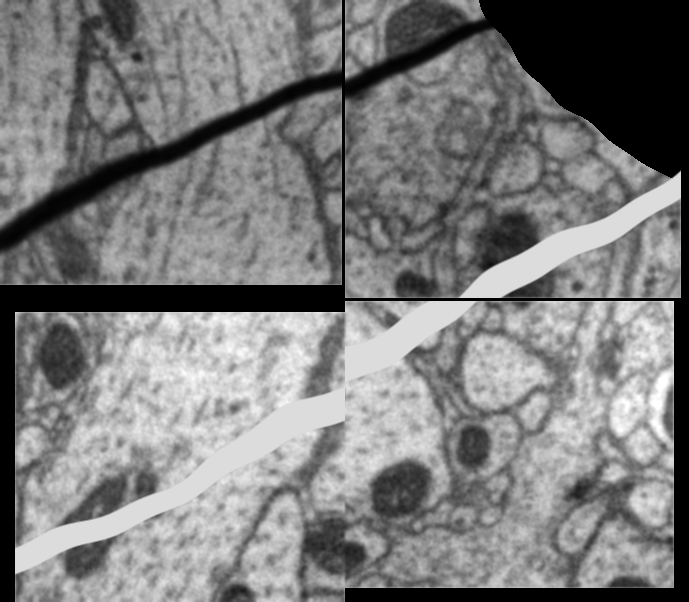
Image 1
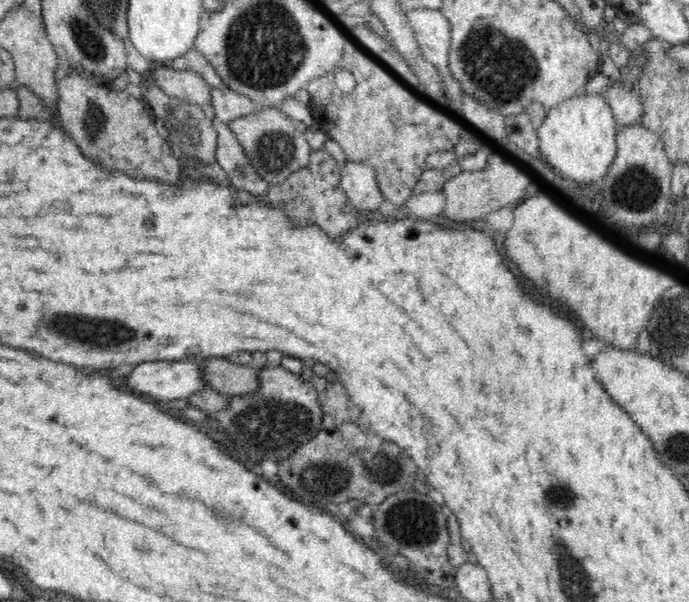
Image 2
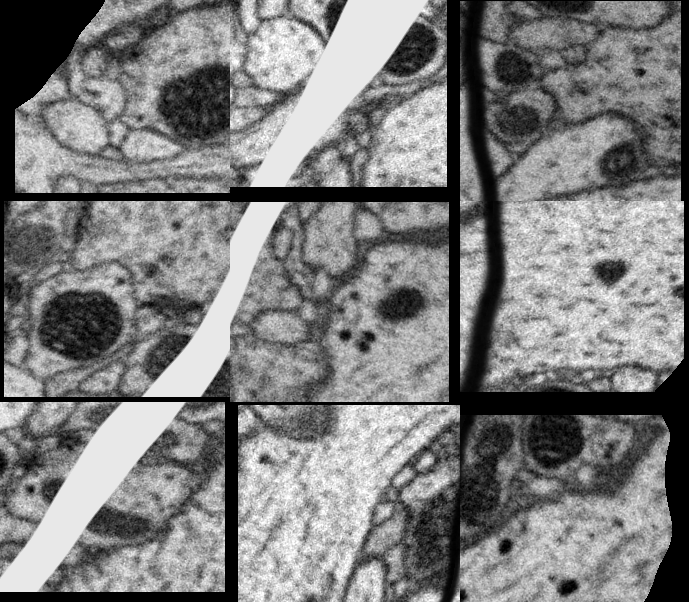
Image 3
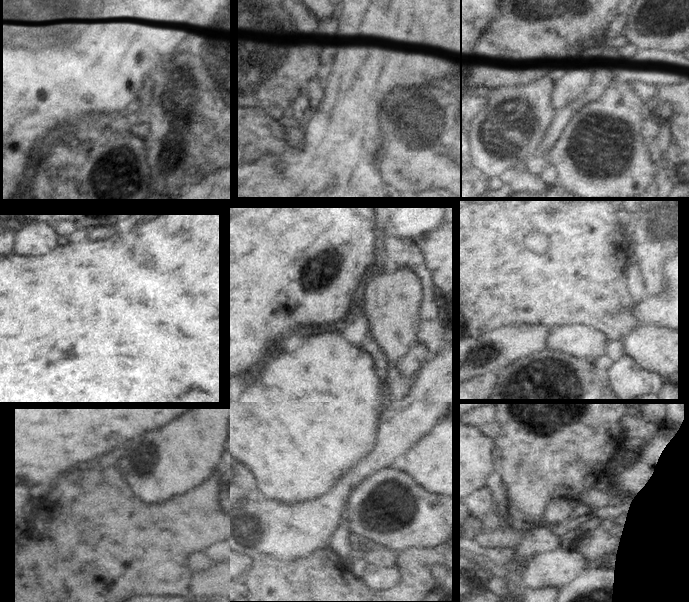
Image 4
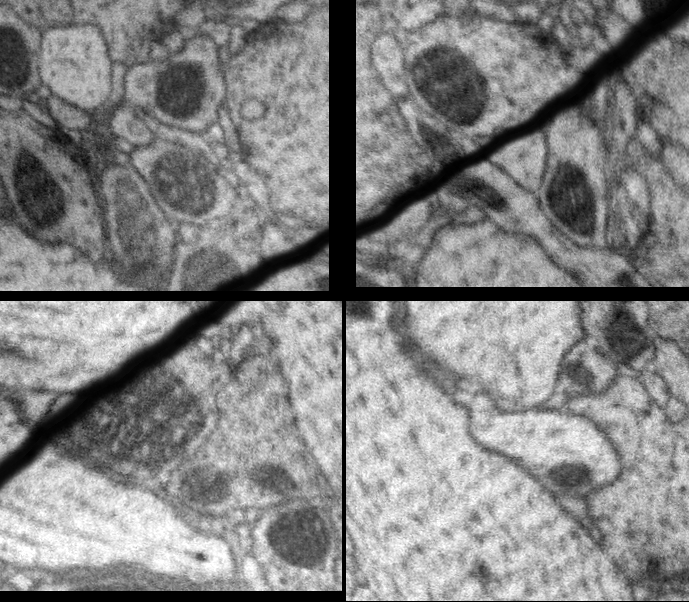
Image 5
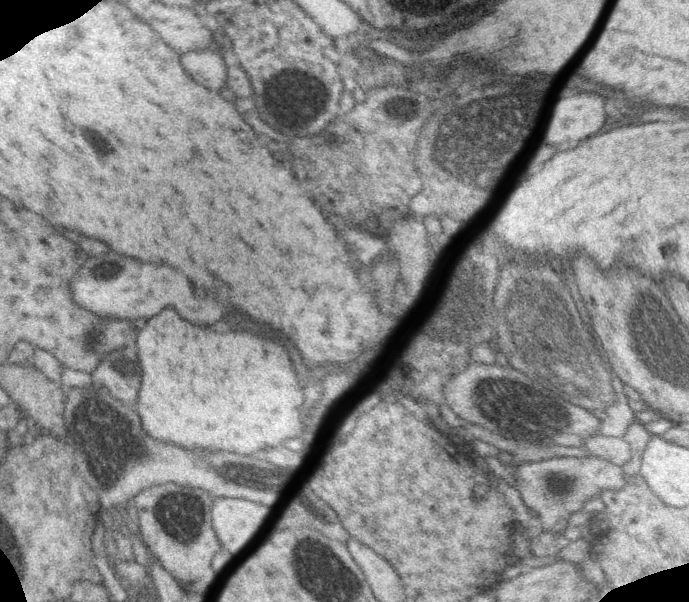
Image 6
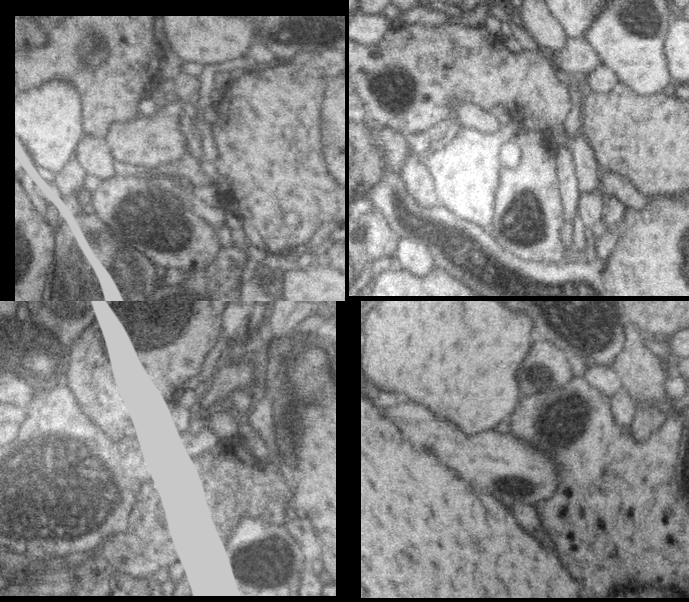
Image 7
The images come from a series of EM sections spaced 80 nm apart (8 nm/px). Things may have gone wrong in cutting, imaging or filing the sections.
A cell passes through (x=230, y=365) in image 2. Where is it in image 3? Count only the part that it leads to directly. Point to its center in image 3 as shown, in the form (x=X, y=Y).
(x=381, y=538)

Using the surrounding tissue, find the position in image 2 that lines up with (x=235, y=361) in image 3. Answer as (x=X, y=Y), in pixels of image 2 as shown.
(x=307, y=173)

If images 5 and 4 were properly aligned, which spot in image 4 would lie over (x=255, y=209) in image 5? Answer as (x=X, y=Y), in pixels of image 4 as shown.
(x=467, y=188)

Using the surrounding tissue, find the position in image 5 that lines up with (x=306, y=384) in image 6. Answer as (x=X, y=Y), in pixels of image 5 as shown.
(x=401, y=271)

